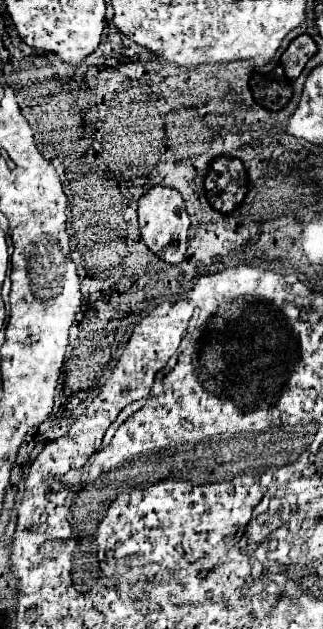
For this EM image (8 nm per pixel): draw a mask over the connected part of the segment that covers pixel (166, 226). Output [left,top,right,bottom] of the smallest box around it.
[139,186,189,264]

